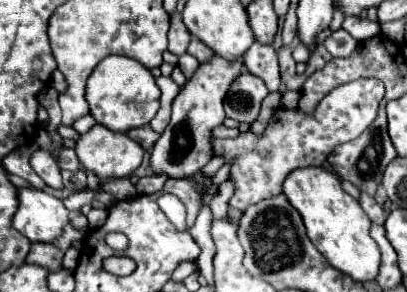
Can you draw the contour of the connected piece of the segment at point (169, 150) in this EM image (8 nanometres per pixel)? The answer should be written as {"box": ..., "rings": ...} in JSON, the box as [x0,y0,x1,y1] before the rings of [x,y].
{"box":[151,55,243,179],"rings":[[[215,55],[211,61],[203,63],[195,75],[185,83],[177,99],[173,101],[173,113],[167,129],[157,139],[151,151],[151,171],[155,175],[165,175],[169,179],[185,179],[199,173],[211,159],[211,141],[213,129],[223,125],[225,111],[223,111],[223,97],[233,83],[233,79],[243,71],[241,61],[227,61]]]}

